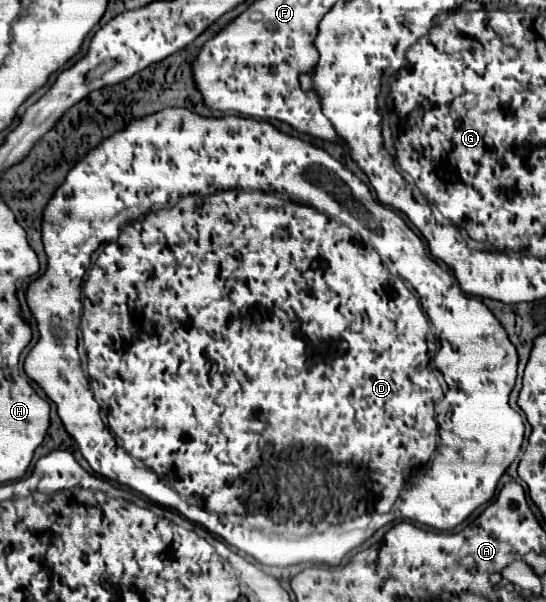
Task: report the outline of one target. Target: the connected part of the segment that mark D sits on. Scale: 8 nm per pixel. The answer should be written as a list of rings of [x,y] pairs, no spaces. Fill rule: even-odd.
[[[173,107],[173,109],[163,109],[163,111],[159,111],[159,113],[153,113],[153,115],[147,115],[147,117],[143,117],[143,119],[137,119],[137,121],[133,121],[133,123],[129,123],[129,125],[127,125],[127,129],[125,129],[125,131],[119,131],[119,133],[115,133],[115,135],[111,135],[111,137],[109,137],[109,139],[105,139],[105,141],[103,141],[103,143],[101,143],[101,145],[99,145],[99,147],[95,147],[95,149],[93,149],[93,151],[91,151],[91,153],[87,153],[87,157],[83,157],[83,159],[81,159],[81,161],[79,161],[79,163],[77,163],[77,165],[75,165],[75,167],[73,167],[73,169],[71,169],[71,171],[69,171],[69,175],[67,175],[67,179],[65,179],[65,183],[63,183],[63,185],[61,185],[61,187],[59,187],[59,189],[57,189],[57,191],[55,191],[55,195],[53,195],[53,199],[51,199],[51,201],[49,201],[49,205],[47,205],[47,209],[45,209],[45,215],[43,215],[43,245],[45,245],[45,253],[47,253],[47,259],[49,259],[49,265],[47,265],[47,273],[45,273],[45,275],[43,275],[43,277],[39,277],[39,279],[35,279],[35,281],[31,281],[31,285],[29,285],[29,289],[27,289],[27,305],[29,305],[29,309],[31,309],[31,313],[33,313],[33,317],[35,317],[35,321],[37,321],[37,327],[39,327],[39,333],[41,333],[41,337],[39,337],[39,341],[37,341],[37,345],[35,345],[35,347],[33,347],[33,349],[31,349],[31,353],[29,353],[29,355],[27,355],[27,359],[25,359],[25,373],[27,373],[27,377],[29,377],[29,379],[33,379],[33,381],[35,381],[35,383],[37,383],[37,385],[39,385],[39,387],[41,387],[41,389],[43,389],[43,391],[45,391],[45,395],[47,395],[47,397],[49,397],[49,399],[51,399],[51,401],[53,401],[53,403],[55,403],[55,405],[57,405],[57,413],[59,413],[59,417],[61,417],[61,421],[63,421],[63,425],[65,425],[65,429],[67,429],[67,433],[69,433],[69,435],[71,435],[71,437],[73,437],[73,439],[75,439],[75,441],[77,441],[77,445],[79,445],[79,449],[81,449],[81,453],[83,453],[83,457],[85,457],[85,459],[87,459],[87,461],[89,461],[89,465],[91,465],[91,469],[93,469],[93,471],[95,471],[95,473],[99,473],[99,475],[103,475],[103,477],[105,477],[105,479],[111,479],[111,481],[117,481],[117,483],[121,483],[121,485],[127,485],[127,487],[131,487],[131,489],[135,489],[135,491],[139,491],[139,493],[141,493],[141,495],[145,495],[145,497],[147,497],[147,499],[151,499],[151,501],[153,501],[153,503],[159,503],[159,505],[163,505],[163,507],[171,507],[171,509],[175,509],[175,511],[179,511],[179,513],[181,513],[181,515],[183,515],[183,517],[187,517],[187,519],[189,519],[189,521],[193,521],[193,523],[199,523],[199,525],[203,525],[203,527],[205,527],[205,529],[207,529],[207,531],[211,531],[211,533],[215,533],[215,535],[219,535],[219,537],[223,537],[223,539],[225,539],[225,541],[227,541],[227,543],[229,543],[229,545],[233,545],[233,547],[235,547],[235,549],[239,549],[239,551],[243,551],[243,553],[247,553],[247,555],[251,555],[251,557],[255,557],[255,559],[257,559],[257,561],[259,561],[259,563],[261,563],[261,565],[275,565],[275,567],[289,567],[289,565],[297,565],[297,563],[303,563],[303,561],[307,561],[307,563],[325,563],[325,564],[316,564],[316,565],[313,565],[313,566],[311,566],[311,567],[328,567],[328,566],[327,566],[327,565],[339,565],[339,563],[341,563],[341,559],[343,559],[343,557],[345,557],[345,555],[347,555],[347,553],[349,553],[349,551],[351,551],[351,549],[355,549],[355,547],[359,547],[359,545],[361,545],[361,543],[363,543],[363,541],[365,541],[365,539],[369,539],[369,537],[371,537],[371,535],[373,535],[373,533],[375,533],[375,531],[377,531],[377,529],[379,529],[379,527],[383,527],[383,525],[387,525],[387,523],[389,523],[389,521],[397,521],[397,519],[409,519],[409,521],[415,521],[415,523],[421,523],[421,525],[427,525],[427,527],[433,527],[433,529],[437,529],[437,531],[453,531],[453,529],[455,529],[455,527],[457,527],[457,525],[459,525],[459,523],[463,523],[463,521],[465,521],[465,519],[467,519],[467,517],[469,517],[469,515],[471,515],[471,513],[473,513],[473,511],[475,511],[475,509],[477,509],[477,507],[479,507],[479,505],[483,505],[483,503],[487,503],[487,501],[489,501],[489,499],[491,499],[491,497],[493,497],[493,495],[495,495],[495,489],[497,489],[497,483],[499,483],[499,479],[501,479],[501,475],[503,475],[503,473],[505,473],[505,469],[507,469],[507,467],[509,467],[509,465],[511,465],[511,461],[513,461],[513,459],[515,459],[515,457],[517,457],[517,455],[519,455],[519,451],[521,451],[521,445],[523,445],[523,433],[525,433],[525,425],[523,425],[523,419],[521,419],[521,415],[519,415],[519,413],[517,413],[517,411],[515,411],[515,409],[513,409],[513,407],[511,407],[511,405],[509,405],[509,395],[511,395],[511,391],[513,391],[513,387],[515,387],[515,379],[517,379],[517,349],[515,349],[515,345],[513,345],[513,343],[511,343],[511,341],[509,341],[509,337],[507,337],[507,333],[505,333],[505,329],[503,329],[503,325],[501,325],[501,323],[499,323],[499,321],[497,321],[497,319],[495,319],[495,315],[493,315],[493,313],[491,313],[491,311],[489,311],[489,309],[487,309],[487,307],[485,307],[485,305],[483,305],[483,303],[481,303],[481,301],[479,301],[479,297],[473,297],[473,295],[467,295],[467,293],[463,293],[463,291],[461,291],[461,289],[459,289],[459,285],[457,285],[457,281],[455,281],[455,277],[453,277],[453,273],[451,273],[451,271],[447,271],[447,269],[445,269],[445,267],[441,267],[441,265],[439,265],[439,263],[437,263],[437,261],[433,261],[433,259],[431,259],[431,257],[429,257],[429,255],[427,255],[427,251],[425,251],[425,247],[423,247],[423,243],[421,243],[421,239],[419,239],[419,237],[417,237],[417,235],[415,235],[415,233],[413,233],[413,231],[411,231],[411,227],[409,227],[409,225],[407,225],[407,223],[405,223],[405,221],[403,221],[403,219],[401,219],[401,217],[399,217],[399,215],[397,215],[397,211],[393,211],[393,209],[391,209],[391,207],[385,207],[385,205],[381,205],[381,203],[379,203],[379,201],[377,201],[377,199],[375,199],[375,195],[373,195],[373,193],[371,193],[371,191],[369,191],[369,187],[367,187],[367,185],[365,185],[365,183],[363,183],[363,181],[361,181],[361,179],[359,179],[359,177],[357,177],[357,175],[355,175],[355,173],[353,173],[353,171],[349,171],[349,169],[347,169],[347,167],[343,167],[343,165],[341,165],[341,163],[339,163],[339,161],[337,161],[337,159],[333,159],[333,157],[331,157],[331,155],[329,155],[329,153],[327,153],[327,151],[325,151],[325,149],[321,149],[321,147],[315,147],[315,145],[311,145],[311,143],[307,143],[307,141],[303,141],[303,139],[299,139],[299,137],[291,137],[291,135],[285,135],[285,133],[281,133],[281,131],[277,131],[277,129],[275,129],[275,127],[273,127],[273,125],[271,125],[271,123],[267,123],[267,121],[257,121],[257,119],[251,119],[251,117],[249,117],[249,119],[245,119],[245,117],[237,117],[237,115],[233,115],[233,117],[221,117],[221,119],[215,119],[215,117],[201,117],[201,115],[197,115],[197,113],[191,113],[191,111],[189,111],[189,109],[175,109],[175,107]],[[93,251],[95,251],[95,253],[99,253],[99,255],[97,255],[97,257],[95,257],[95,259],[93,259],[93,255],[91,255],[91,253],[93,253]],[[81,313],[83,313],[83,345],[85,345],[85,351],[87,351],[87,373],[85,373],[85,371],[83,371],[83,367],[81,367],[81,357],[79,357],[79,351],[77,351],[77,329],[79,329],[79,321],[81,321]],[[437,371],[439,371],[439,373],[441,373],[441,375],[443,375],[443,379],[445,379],[445,383],[447,383],[447,393],[441,393],[441,385],[439,385],[439,381],[437,381]],[[415,481],[419,481],[419,485],[417,485],[417,487],[415,487],[415,491],[409,491],[409,495],[401,495],[401,499],[399,499],[399,493],[403,493],[403,487],[407,487],[407,485],[415,485]]]

